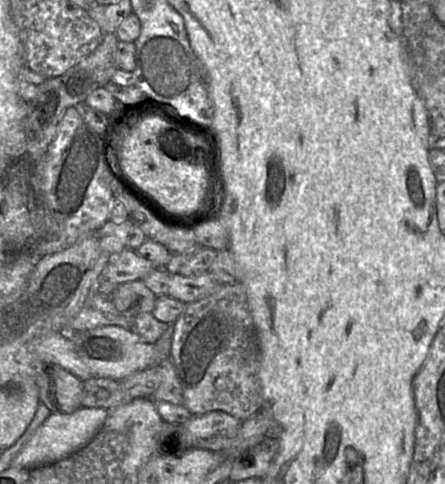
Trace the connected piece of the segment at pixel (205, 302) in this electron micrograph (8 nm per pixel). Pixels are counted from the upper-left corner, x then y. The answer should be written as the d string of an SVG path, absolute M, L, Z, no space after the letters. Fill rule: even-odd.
M240 282L225 283L219 291L186 303L185 310L173 324L170 358L182 386L183 406L193 416L221 411L243 422L265 407L259 379L260 356L259 339L248 306L246 289Z

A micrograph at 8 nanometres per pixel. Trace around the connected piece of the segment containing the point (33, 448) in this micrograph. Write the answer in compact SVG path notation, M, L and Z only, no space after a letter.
M79 408L72 412L53 412L45 422L37 429L32 438L17 454L12 461L11 467L14 468L34 468L46 464L51 464L65 459L85 447L100 431L107 416L107 410L104 408Z

